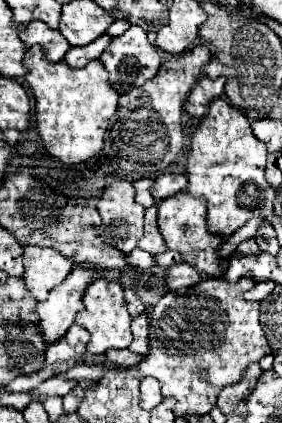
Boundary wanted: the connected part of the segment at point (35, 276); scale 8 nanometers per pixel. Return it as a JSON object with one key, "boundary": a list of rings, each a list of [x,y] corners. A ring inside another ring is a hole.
{"boundary":[[[25,246],[23,260],[25,260],[25,276],[23,276],[25,286],[39,302],[47,300],[49,292],[59,282],[63,282],[63,278],[71,272],[71,266],[75,264],[71,258],[65,258],[57,250],[37,246]]]}

